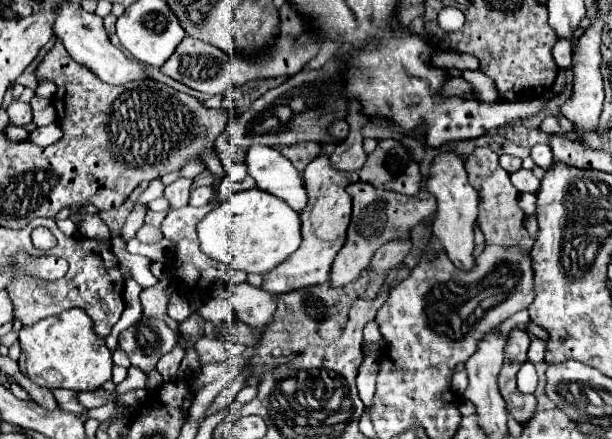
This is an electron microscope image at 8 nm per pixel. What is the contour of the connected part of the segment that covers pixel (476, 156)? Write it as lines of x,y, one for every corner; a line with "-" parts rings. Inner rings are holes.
479,147
467,157
465,165
467,165
469,181
475,187
475,191
479,193
479,219
477,221
485,233
487,245
521,245
521,249
527,253
531,249
531,245
535,243
535,239
527,233
525,225
523,225
525,213
521,211
521,207
517,203
519,191
511,185
509,173
499,165
497,153
493,153
487,147

